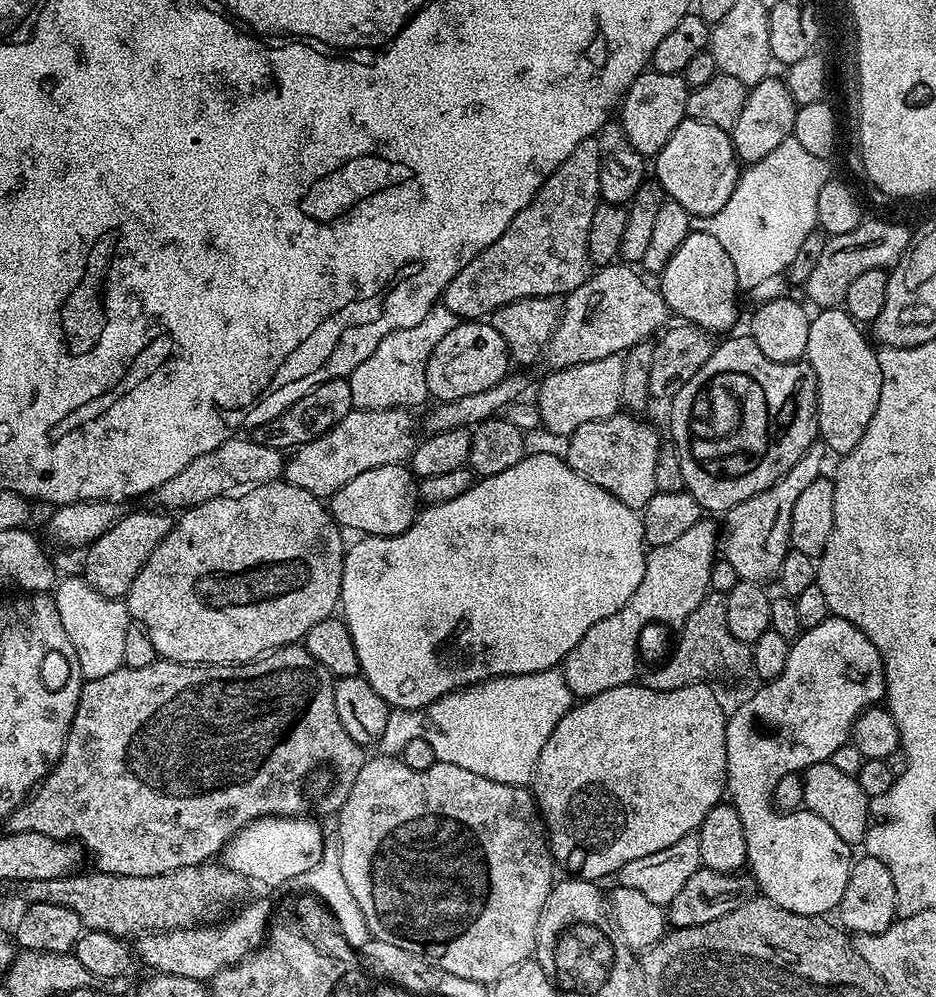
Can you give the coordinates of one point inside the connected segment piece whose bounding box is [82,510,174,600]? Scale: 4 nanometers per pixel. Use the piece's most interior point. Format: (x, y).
(112, 562)

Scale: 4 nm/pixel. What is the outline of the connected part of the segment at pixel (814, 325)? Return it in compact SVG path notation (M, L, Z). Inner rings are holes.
M843 307L821 308L810 319L806 362L816 375L816 426L819 439L835 454L854 450L878 410L882 366L865 329Z

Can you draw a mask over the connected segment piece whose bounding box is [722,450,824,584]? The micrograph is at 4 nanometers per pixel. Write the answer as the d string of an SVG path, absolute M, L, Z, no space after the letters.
M809 450L790 466L790 470L786 470L782 478L778 478L778 482L774 482L774 486L762 490L762 494L754 494L754 498L746 498L746 502L734 506L723 517L722 556L734 566L734 570L738 570L741 580L764 584L779 577L782 558L786 558L790 547L788 535L794 502L798 502L798 494L802 494L810 482L821 479L823 468L816 450Z

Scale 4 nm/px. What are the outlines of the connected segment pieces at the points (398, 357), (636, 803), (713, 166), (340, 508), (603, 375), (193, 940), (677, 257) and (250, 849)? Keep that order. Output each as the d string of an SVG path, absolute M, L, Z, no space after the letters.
M437 306L431 308L415 326L406 326L386 334L382 342L374 349L374 354L362 362L346 377L350 386L350 398L353 409L362 410L390 410L402 408L416 410L423 400L429 399L426 384L426 366L430 362L430 354L434 354L434 346L450 334L458 323L458 318L449 308Z
M643 683L623 684L614 690L602 690L602 694L590 696L573 703L572 709L554 726L554 734L546 738L546 746L542 746L542 754L538 758L538 766L534 777L534 799L536 807L544 821L548 846L552 849L552 859L557 865L565 868L565 873L573 877L603 881L603 876L619 873L626 862L634 862L634 858L643 858L646 854L658 854L658 850L666 850L666 846L674 846L678 838L686 838L686 834L696 832L700 824L710 814L715 804L721 803L726 796L728 771L726 770L726 708L711 692L707 683L682 686L678 690L650 690Z
M685 118L670 134L666 146L654 157L655 183L664 187L665 197L682 206L693 216L718 214L722 206L734 194L734 186L740 180L741 161L736 158L732 137L725 129Z
M391 464L366 470L366 474L358 474L358 478L346 482L330 498L330 511L341 529L353 528L360 532L356 534L364 536L397 536L416 521L421 504L418 480L411 467Z
M623 355L598 358L594 362L582 362L578 366L549 371L540 384L540 393L534 397L540 422L545 429L558 435L571 436L578 426L591 420L605 420L617 415L622 405Z
M256 900L253 904L247 904L243 905L245 908L233 920L228 920L225 924L216 924L213 928L200 926L145 932L135 941L135 955L139 963L141 960L148 970L211 981L223 968L231 968L233 964L240 963L265 943L274 907L272 908L268 900Z
M689 231L688 236L682 242L682 246L678 246L678 250L674 250L674 254L666 262L664 271L659 273L658 280L660 280L658 287L662 298L673 317L680 316L676 318L689 324L696 324L699 328L704 328L713 334L724 331L727 333L732 330L727 330L727 328L735 326L736 315L739 314L740 308L736 305L738 289L734 274L734 262L730 262L730 254L726 254L726 249L718 243L718 238L705 232Z
M261 816L252 820L236 833L224 846L222 863L225 868L242 874L245 880L276 888L279 884L299 881L318 862L324 853L326 833L315 824L315 819L285 818L283 816Z

